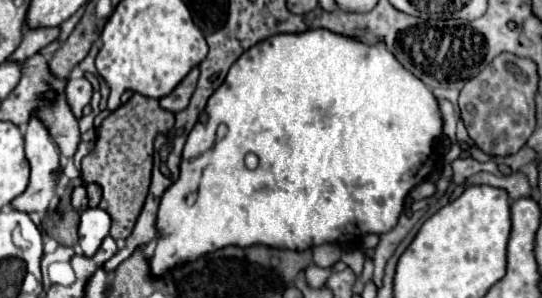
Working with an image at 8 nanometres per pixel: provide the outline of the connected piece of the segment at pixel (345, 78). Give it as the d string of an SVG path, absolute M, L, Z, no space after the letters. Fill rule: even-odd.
M305 31L303 35L273 35L271 39L267 39L267 43L257 43L255 47L251 47L251 51L247 51L247 55L241 55L233 63L223 85L215 91L215 95L211 95L205 107L205 115L207 117L203 119L203 123L197 123L189 133L183 149L181 175L165 191L159 205L157 227L159 233L167 233L169 237L159 239L157 249L151 257L151 273L157 277L163 275L163 271L177 267L179 263L185 263L187 259L197 259L207 251L217 251L219 247L227 247L231 243L239 243L239 247L249 247L251 243L263 243L267 247L293 249L293 251L305 251L315 245L337 243L337 241L349 243L349 247L359 247L365 233L381 235L391 231L397 225L397 217L403 209L403 199L407 197L411 187L424 182L433 171L433 167L437 165L439 159L431 143L435 143L435 139L443 133L443 119L439 113L437 99L421 83L421 79L415 79L415 75L411 75L411 71L407 71L383 47L383 43L363 45L363 43L355 43L353 39L347 39L345 35L331 35L331 31ZM219 125L227 127L223 139L217 139ZM247 153L255 153L259 157L259 165L255 171L245 167L243 159Z

